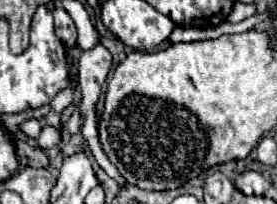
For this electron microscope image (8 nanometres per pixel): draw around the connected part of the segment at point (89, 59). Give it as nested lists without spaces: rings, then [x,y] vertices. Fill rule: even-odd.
[[[102,44],[92,48],[92,50],[84,50],[80,56],[80,62],[78,62],[78,84],[80,84],[80,92],[82,92],[80,132],[84,138],[86,152],[90,152],[94,156],[94,160],[110,176],[114,176],[120,182],[120,186],[124,186],[126,184],[124,178],[118,174],[118,170],[110,164],[108,156],[100,148],[98,128],[96,128],[96,104],[98,104],[98,98],[102,92],[102,84],[106,82],[106,76],[110,72],[110,66],[112,66],[112,56]]]

